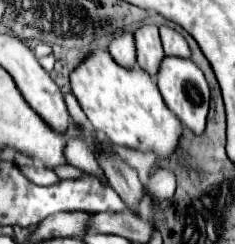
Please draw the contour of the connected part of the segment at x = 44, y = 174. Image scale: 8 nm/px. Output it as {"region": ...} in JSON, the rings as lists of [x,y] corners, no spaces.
{"region":[[[21,167],[21,171],[37,185],[55,185],[59,183],[61,179],[51,171],[51,169],[45,169],[45,167]]]}

